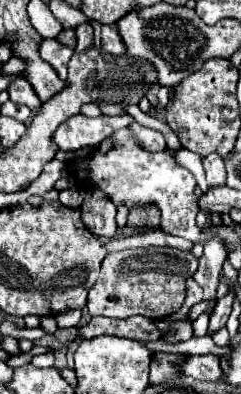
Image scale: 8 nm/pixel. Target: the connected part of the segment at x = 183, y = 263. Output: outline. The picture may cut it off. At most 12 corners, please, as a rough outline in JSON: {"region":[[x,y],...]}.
{"region":[[173,247],[109,253],[89,313],[165,317],[197,257]]}

